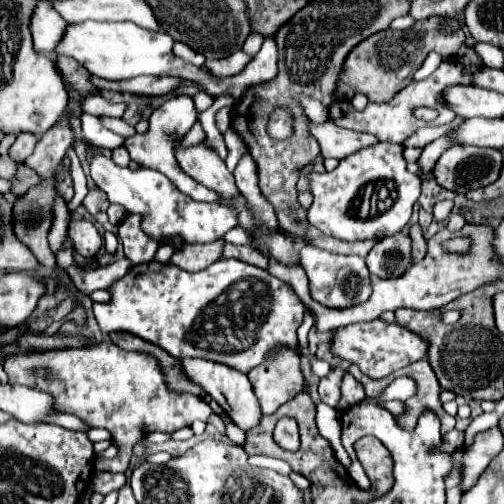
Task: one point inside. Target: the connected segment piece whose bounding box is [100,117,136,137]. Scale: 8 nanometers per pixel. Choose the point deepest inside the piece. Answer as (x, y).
(114, 124)

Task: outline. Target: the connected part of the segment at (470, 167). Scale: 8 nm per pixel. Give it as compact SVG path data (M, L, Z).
M454 145L436 161L432 175L440 187L456 193L468 193L494 183L500 169L502 155L498 149Z

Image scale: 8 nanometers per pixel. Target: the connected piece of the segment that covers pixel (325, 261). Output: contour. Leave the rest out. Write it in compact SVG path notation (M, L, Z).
M306 245L300 249L300 265L304 267L304 271L312 283L312 287L310 287L312 297L326 307L338 307L338 309L352 307L352 305L368 301L368 297L372 295L368 267L362 257L336 255L336 253L328 253L318 247Z

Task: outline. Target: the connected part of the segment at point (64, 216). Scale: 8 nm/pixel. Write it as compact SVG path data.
M62 197L56 199L54 203L54 221L52 221L52 229L50 229L50 235L48 235L48 241L50 241L50 249L56 253L64 239L66 239L66 231L68 231L68 223L70 223L70 213L66 209L66 203Z

